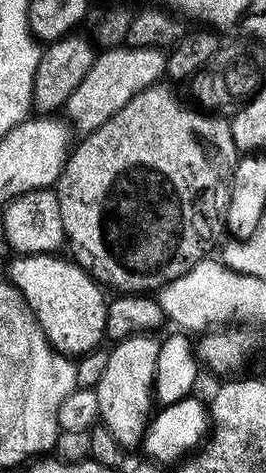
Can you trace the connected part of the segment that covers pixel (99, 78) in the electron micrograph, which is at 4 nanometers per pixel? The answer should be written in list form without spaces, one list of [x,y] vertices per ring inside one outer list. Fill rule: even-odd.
[[[114,47],[108,51],[100,50],[96,54],[93,69],[85,73],[85,81],[73,89],[65,108],[70,126],[79,133],[96,131],[117,109],[129,105],[137,93],[160,82],[167,73],[167,51],[157,47]]]

